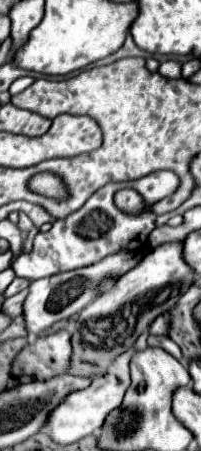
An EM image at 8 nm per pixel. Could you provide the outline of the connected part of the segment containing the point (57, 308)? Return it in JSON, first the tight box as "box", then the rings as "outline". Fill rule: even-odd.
{"box":[23,251,141,337],"outline":[[[121,251],[121,253],[115,253],[115,255],[109,255],[109,257],[101,259],[95,265],[73,269],[69,273],[59,273],[59,275],[51,275],[51,277],[33,281],[29,285],[29,295],[23,301],[23,317],[25,317],[25,329],[27,329],[27,333],[33,335],[33,337],[39,337],[45,331],[49,331],[53,323],[57,323],[61,319],[67,319],[67,317],[73,317],[89,301],[93,301],[95,287],[97,287],[97,283],[103,277],[107,277],[107,275],[121,277],[123,273],[127,273],[129,269],[133,269],[139,261],[141,261],[141,253],[125,253],[125,251]]]}

